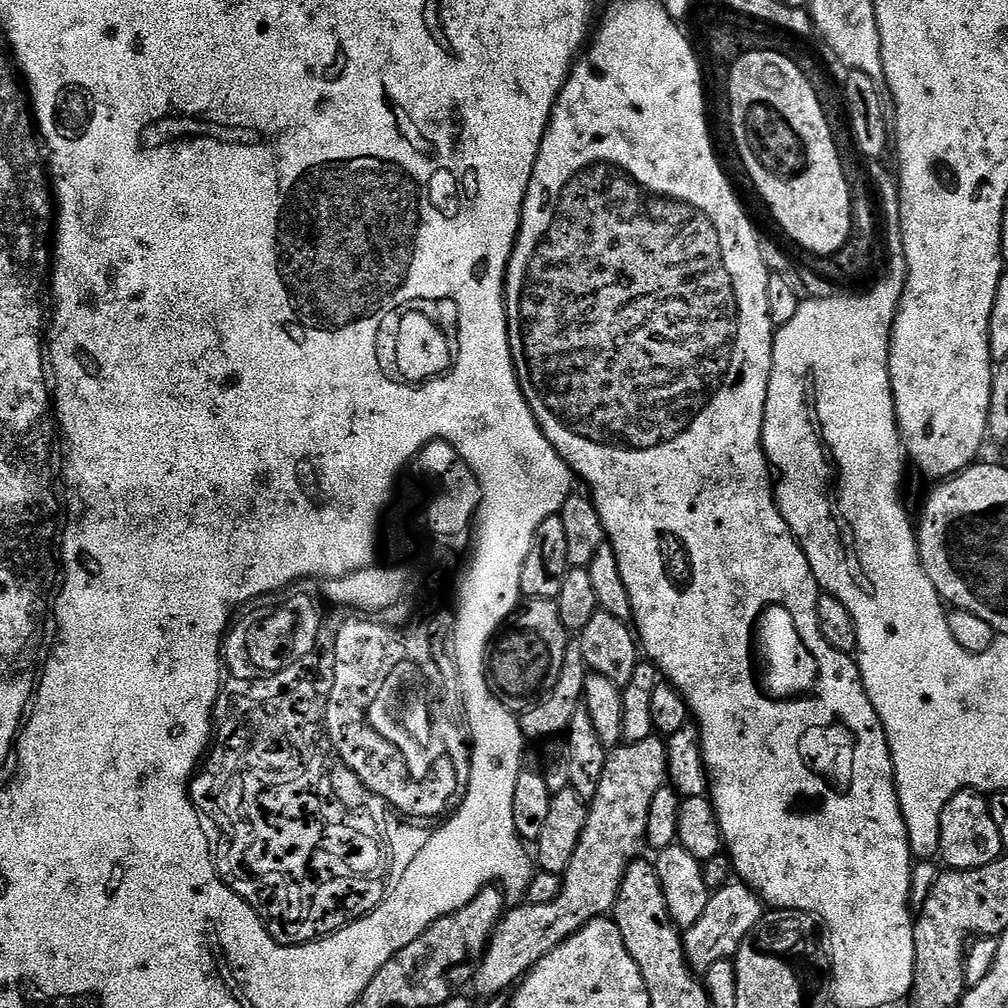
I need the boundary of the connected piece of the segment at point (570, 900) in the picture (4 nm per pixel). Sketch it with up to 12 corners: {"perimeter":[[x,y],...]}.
{"perimeter":[[659,735],[609,751],[559,894],[509,907],[474,973],[507,993],[607,917],[665,787]]}

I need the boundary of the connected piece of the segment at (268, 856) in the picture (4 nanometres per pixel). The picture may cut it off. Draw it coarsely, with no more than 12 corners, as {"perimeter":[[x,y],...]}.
{"perimeter":[[202,738],[184,779],[214,876],[276,942],[368,915],[365,883],[310,890],[302,740]]}

